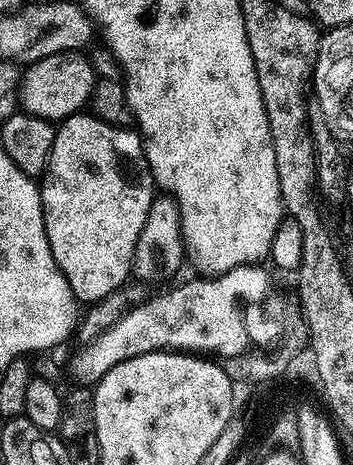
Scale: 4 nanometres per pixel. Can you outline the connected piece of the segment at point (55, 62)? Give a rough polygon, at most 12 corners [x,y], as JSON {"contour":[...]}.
{"contour":[[80,51],[33,61],[19,108],[53,123],[81,112],[98,80]]}

